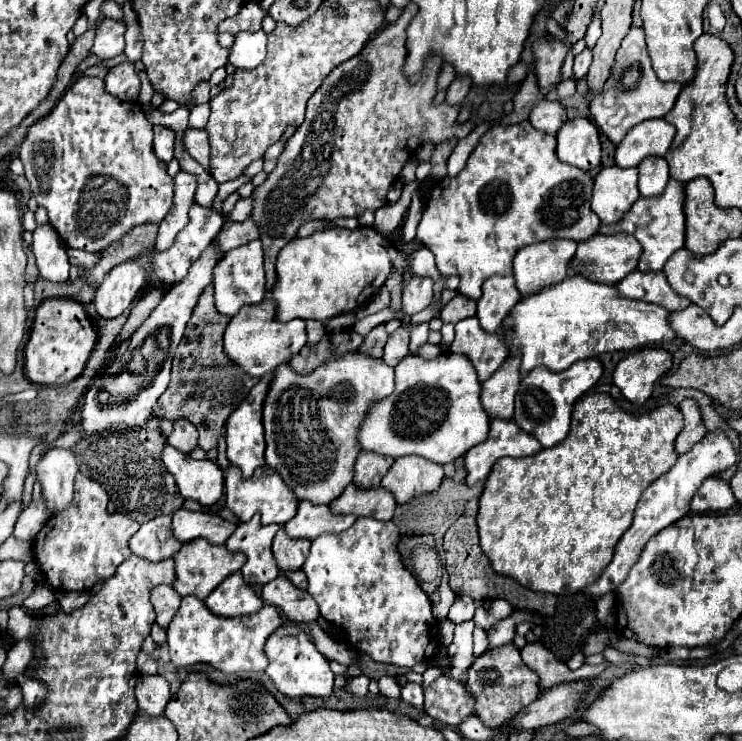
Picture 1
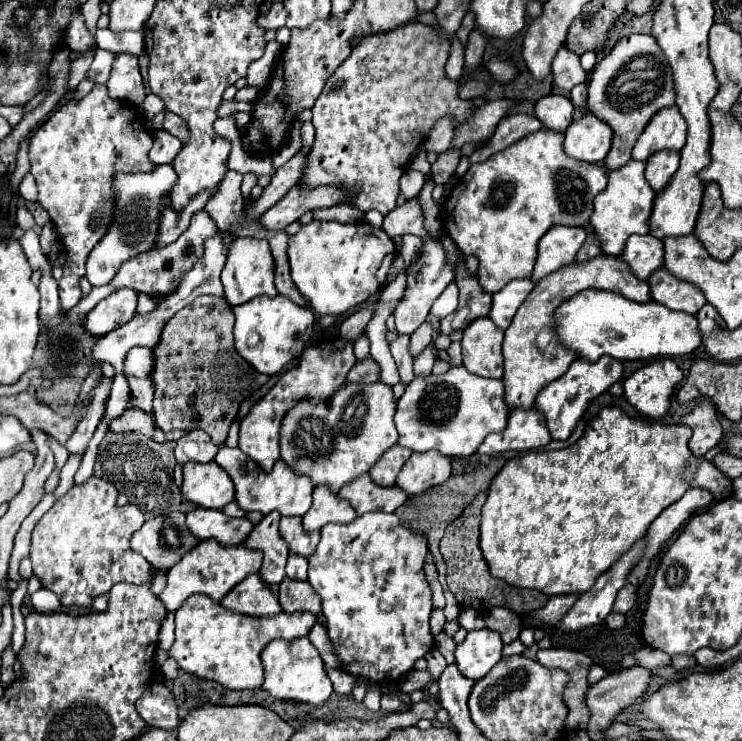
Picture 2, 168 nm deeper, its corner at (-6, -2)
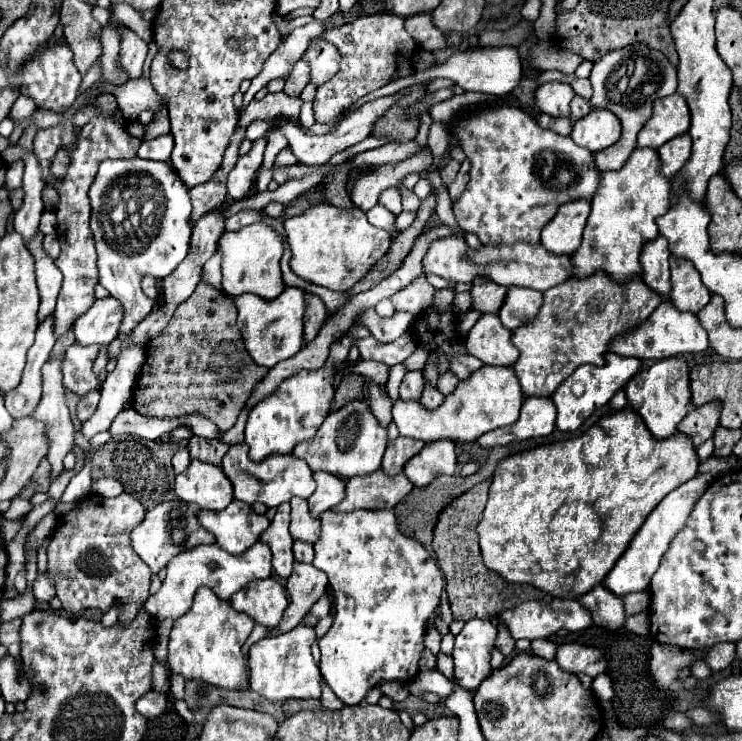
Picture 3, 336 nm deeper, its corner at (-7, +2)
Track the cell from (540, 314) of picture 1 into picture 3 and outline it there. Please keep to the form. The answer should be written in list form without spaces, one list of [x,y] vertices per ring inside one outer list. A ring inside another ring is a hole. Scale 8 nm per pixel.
[[[661,302],[651,318],[641,324],[637,330],[627,334],[625,338],[617,338],[611,344],[611,352],[621,354],[621,356],[635,356],[641,360],[661,360],[661,358],[671,358],[679,354],[693,354],[693,352],[703,352],[707,350],[707,332],[699,324],[697,316],[691,312],[681,312],[677,310],[671,302]]]

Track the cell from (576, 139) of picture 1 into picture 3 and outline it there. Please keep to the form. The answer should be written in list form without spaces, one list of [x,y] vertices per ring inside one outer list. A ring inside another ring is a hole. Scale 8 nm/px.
[[[591,110],[585,118],[575,122],[571,138],[575,144],[597,152],[613,146],[621,136],[621,120],[609,110]]]

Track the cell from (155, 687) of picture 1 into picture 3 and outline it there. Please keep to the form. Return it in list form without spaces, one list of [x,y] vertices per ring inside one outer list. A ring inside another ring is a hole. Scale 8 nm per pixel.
[[[151,690],[149,694],[145,694],[137,700],[137,710],[145,718],[157,718],[167,710],[167,696],[161,694],[161,692]]]

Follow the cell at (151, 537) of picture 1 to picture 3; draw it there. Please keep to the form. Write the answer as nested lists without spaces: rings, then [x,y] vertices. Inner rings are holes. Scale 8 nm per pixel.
[[[181,500],[161,502],[153,510],[149,510],[145,514],[145,520],[137,526],[137,530],[131,532],[131,544],[133,544],[135,552],[143,558],[143,562],[151,568],[153,574],[157,574],[161,568],[165,568],[165,564],[173,556],[187,552],[189,548],[195,548],[201,544],[213,544],[213,542],[215,542],[213,534],[209,534],[197,522],[197,514],[191,510],[191,506],[187,502],[181,502]]]

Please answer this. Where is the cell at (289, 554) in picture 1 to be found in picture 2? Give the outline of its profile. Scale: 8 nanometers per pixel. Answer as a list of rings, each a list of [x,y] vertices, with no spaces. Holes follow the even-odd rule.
[[[288,516],[280,520],[280,534],[288,544],[290,554],[304,556],[304,558],[310,558],[314,554],[320,540],[320,532],[304,532],[302,518],[296,518],[296,516],[294,518]]]

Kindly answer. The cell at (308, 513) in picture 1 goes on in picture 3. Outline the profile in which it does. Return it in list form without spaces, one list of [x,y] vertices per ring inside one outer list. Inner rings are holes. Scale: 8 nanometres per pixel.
[[[313,472],[313,478],[317,482],[317,488],[313,496],[307,500],[309,510],[313,516],[319,516],[321,512],[333,508],[337,502],[345,496],[345,482],[329,472]]]

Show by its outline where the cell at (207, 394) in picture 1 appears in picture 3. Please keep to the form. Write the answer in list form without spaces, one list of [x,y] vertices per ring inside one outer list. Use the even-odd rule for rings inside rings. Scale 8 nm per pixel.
[[[201,280],[197,290],[183,304],[177,306],[169,326],[165,326],[165,330],[161,330],[159,336],[149,340],[147,360],[141,368],[139,382],[133,390],[131,406],[137,412],[155,418],[179,418],[193,412],[203,414],[225,432],[237,422],[237,416],[245,406],[247,398],[251,396],[253,388],[257,386],[257,382],[263,380],[267,372],[269,368],[255,364],[249,352],[245,350],[241,330],[237,328],[237,308],[233,300],[227,298],[221,290]]]

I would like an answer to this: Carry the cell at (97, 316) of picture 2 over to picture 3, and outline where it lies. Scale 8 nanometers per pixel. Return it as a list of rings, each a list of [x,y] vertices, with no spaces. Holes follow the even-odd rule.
[[[111,296],[97,300],[85,314],[81,314],[75,320],[73,324],[75,340],[81,346],[111,344],[119,334],[121,320],[123,320],[121,302],[117,302]]]

